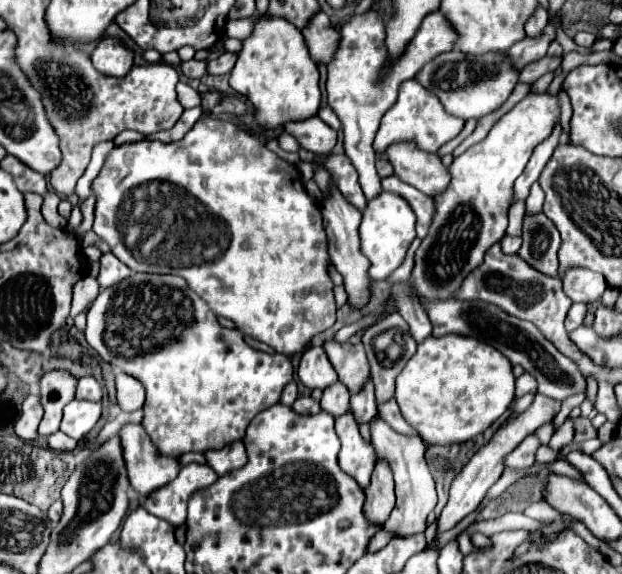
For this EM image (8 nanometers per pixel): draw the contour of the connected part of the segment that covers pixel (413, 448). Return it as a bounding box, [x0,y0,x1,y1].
[371,419,437,537]

